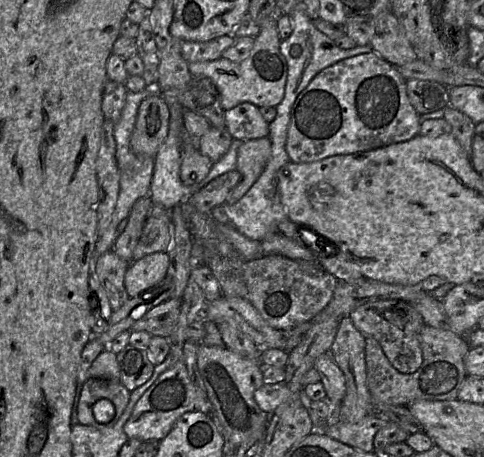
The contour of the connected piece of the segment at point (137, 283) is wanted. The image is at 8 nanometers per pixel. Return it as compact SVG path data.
M153 252L132 261L124 276L124 285L130 297L143 295L148 288L161 287L167 276L169 255L167 252Z

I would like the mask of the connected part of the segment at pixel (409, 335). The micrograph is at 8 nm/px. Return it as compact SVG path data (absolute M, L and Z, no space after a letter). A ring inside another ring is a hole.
M387 299L367 302L350 315L355 327L366 337L377 340L391 365L401 373L415 372L422 362L420 331L425 325L422 316L406 301Z

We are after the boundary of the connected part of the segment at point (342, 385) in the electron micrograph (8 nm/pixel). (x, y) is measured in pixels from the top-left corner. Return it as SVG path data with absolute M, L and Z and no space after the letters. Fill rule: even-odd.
M330 351L320 355L315 360L313 367L320 374L326 399L331 405L339 405L340 407L340 403L346 395L346 380Z

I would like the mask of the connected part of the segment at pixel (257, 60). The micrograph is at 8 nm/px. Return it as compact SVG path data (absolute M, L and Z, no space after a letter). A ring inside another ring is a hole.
M266 18L255 37L250 54L241 62L233 62L225 58L211 61L188 63L192 77L205 76L216 86L220 104L224 111L249 102L258 107L276 107L284 97L288 75L287 62L280 52L281 39L277 31L278 19Z

